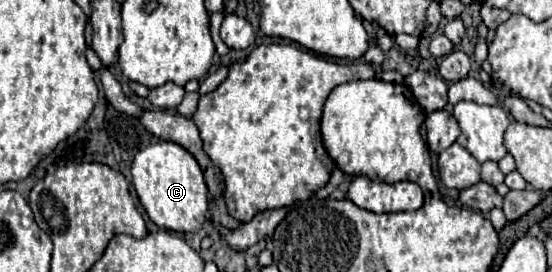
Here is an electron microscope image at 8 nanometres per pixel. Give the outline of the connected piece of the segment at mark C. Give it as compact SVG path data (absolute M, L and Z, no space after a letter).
M157 142L133 158L133 186L151 222L173 232L197 232L209 214L209 192L197 160L175 142Z

